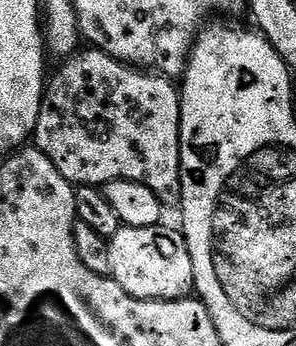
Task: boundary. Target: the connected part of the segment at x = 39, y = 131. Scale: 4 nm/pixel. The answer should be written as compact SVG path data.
M89 46L86 49L86 52L84 50L74 52L62 63L65 65L54 76L52 73L48 77L45 85L45 97L41 100L39 122L37 123L37 129L32 134L35 147L42 151L55 164L56 170L63 174L63 178L74 186L82 184L104 185L107 180L105 172L113 172L109 174L120 174L127 180L141 180L151 190L155 190L155 194L161 199L162 205L176 205L181 199L181 93L178 85L170 77L126 64L125 61L117 60L114 56L107 55L99 48Z

